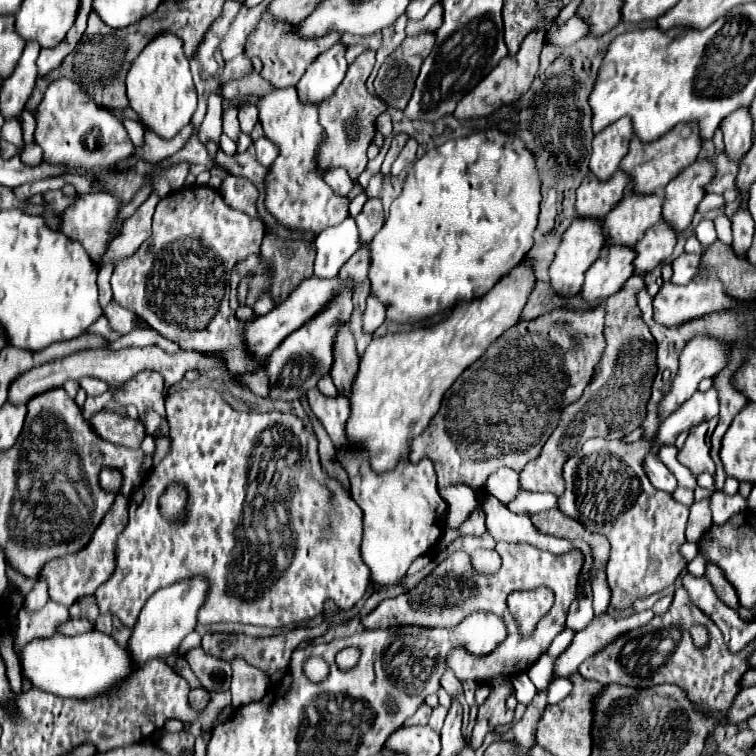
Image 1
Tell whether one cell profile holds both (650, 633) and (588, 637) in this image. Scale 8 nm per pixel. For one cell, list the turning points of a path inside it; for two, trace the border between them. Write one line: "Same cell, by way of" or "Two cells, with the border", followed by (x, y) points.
Two cells, with the border (578, 671), (579, 666), (587, 658), (606, 648), (615, 638), (618, 638), (625, 632), (649, 624), (656, 616)

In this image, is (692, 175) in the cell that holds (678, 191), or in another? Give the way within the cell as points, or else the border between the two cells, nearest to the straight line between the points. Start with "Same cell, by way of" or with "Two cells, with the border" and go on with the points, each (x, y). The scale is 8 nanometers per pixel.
Same cell, by way of (685, 184)

